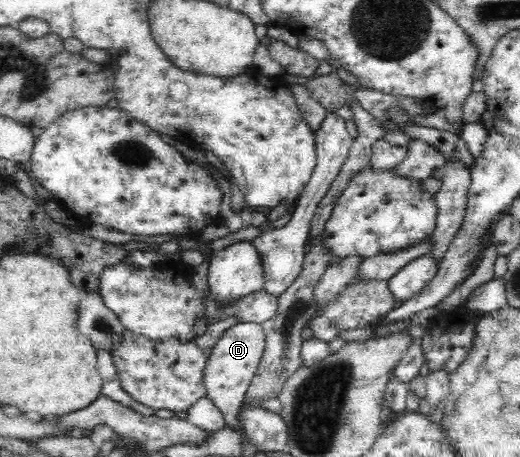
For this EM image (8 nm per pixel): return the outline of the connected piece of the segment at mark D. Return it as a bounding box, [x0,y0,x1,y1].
[202,322,265,428]

